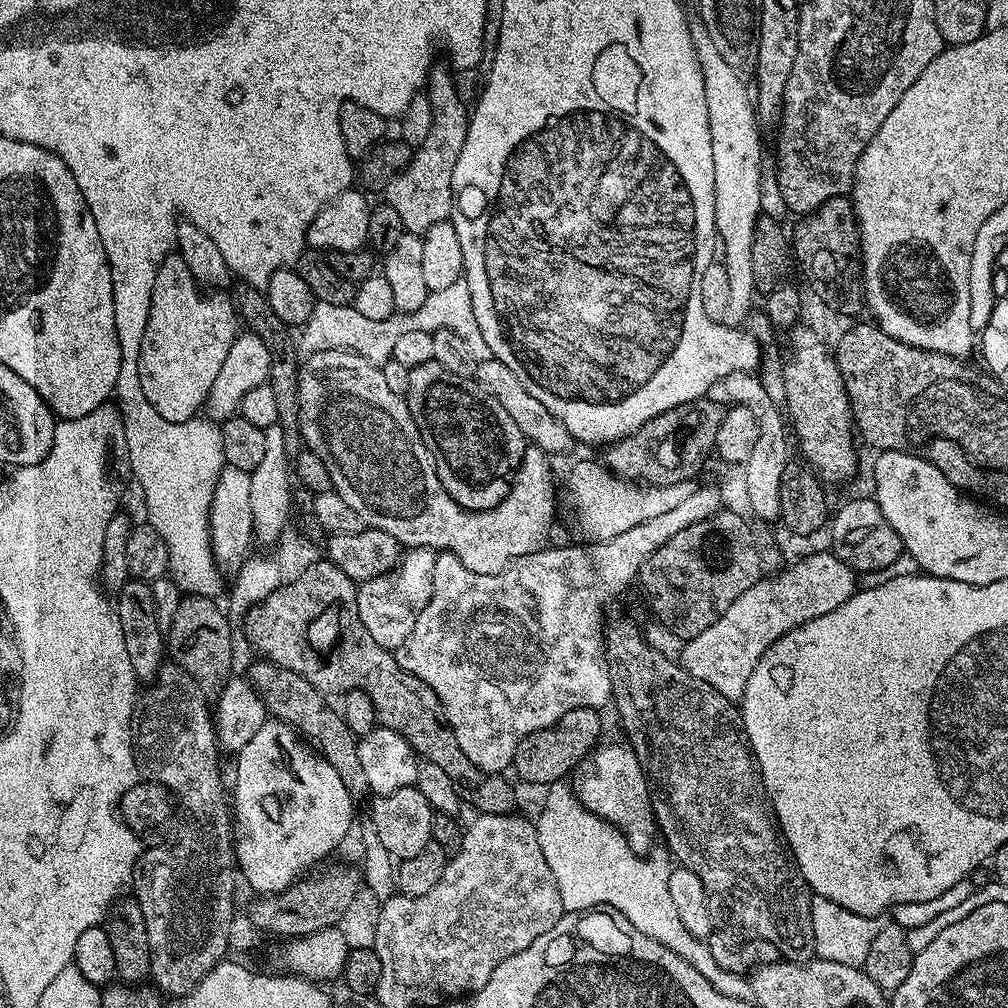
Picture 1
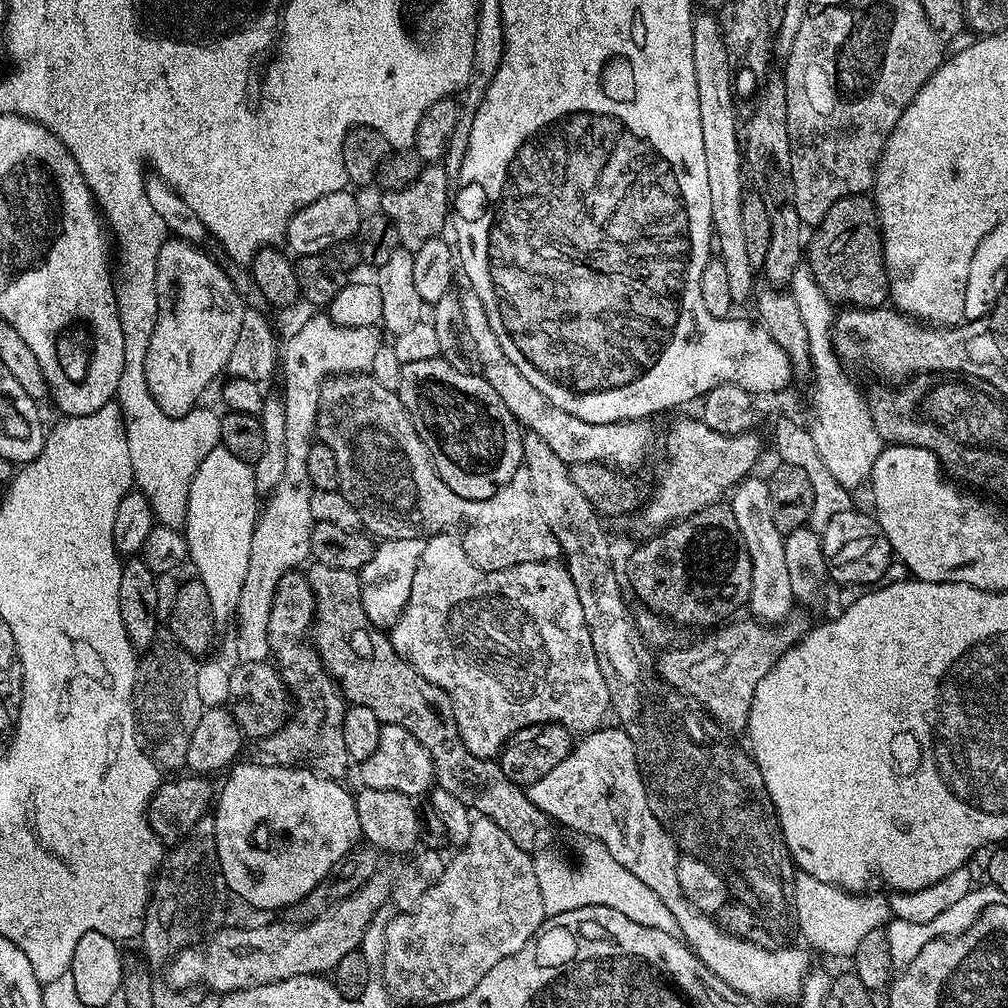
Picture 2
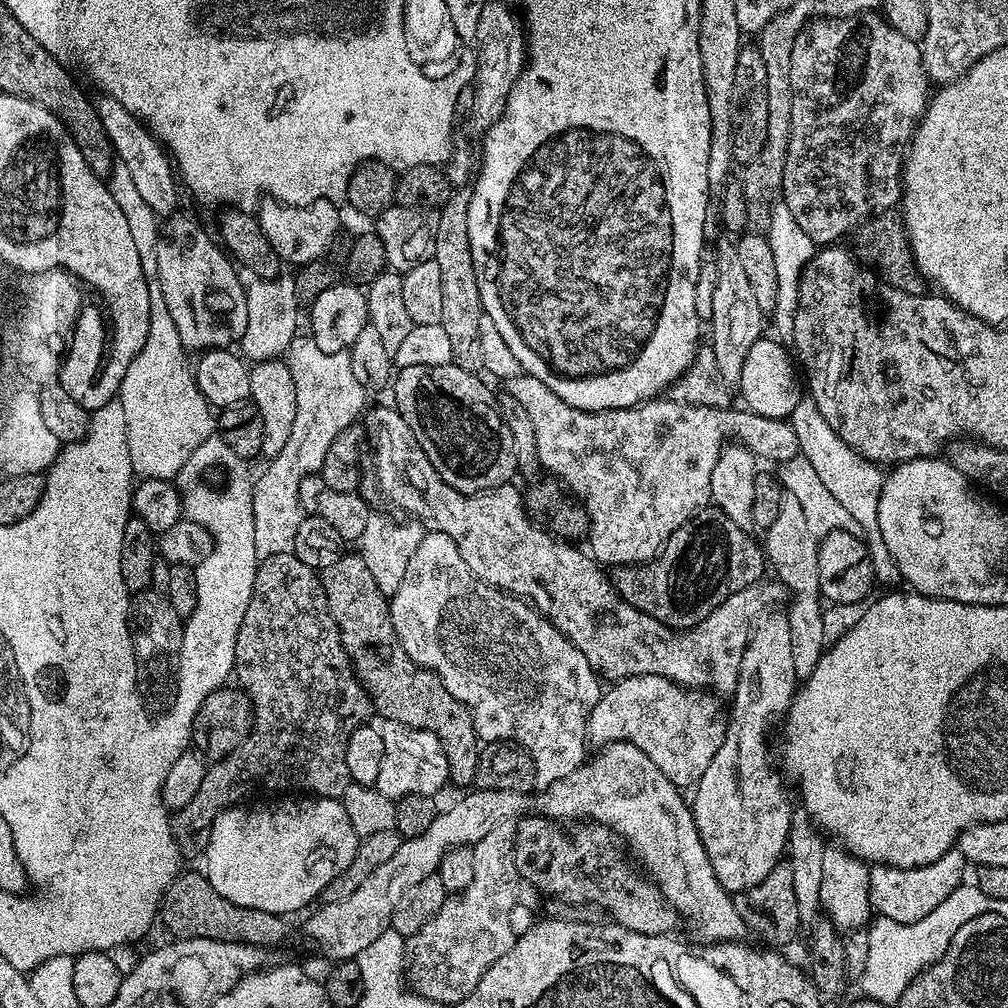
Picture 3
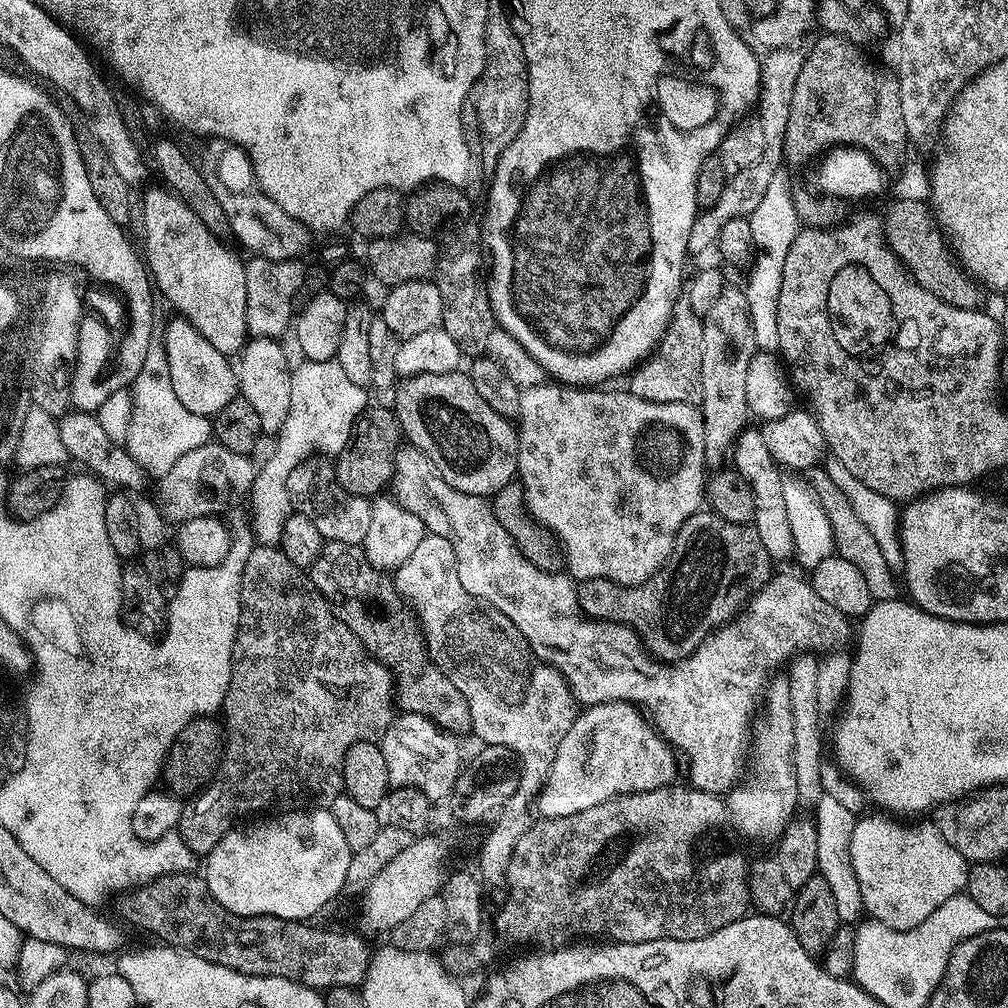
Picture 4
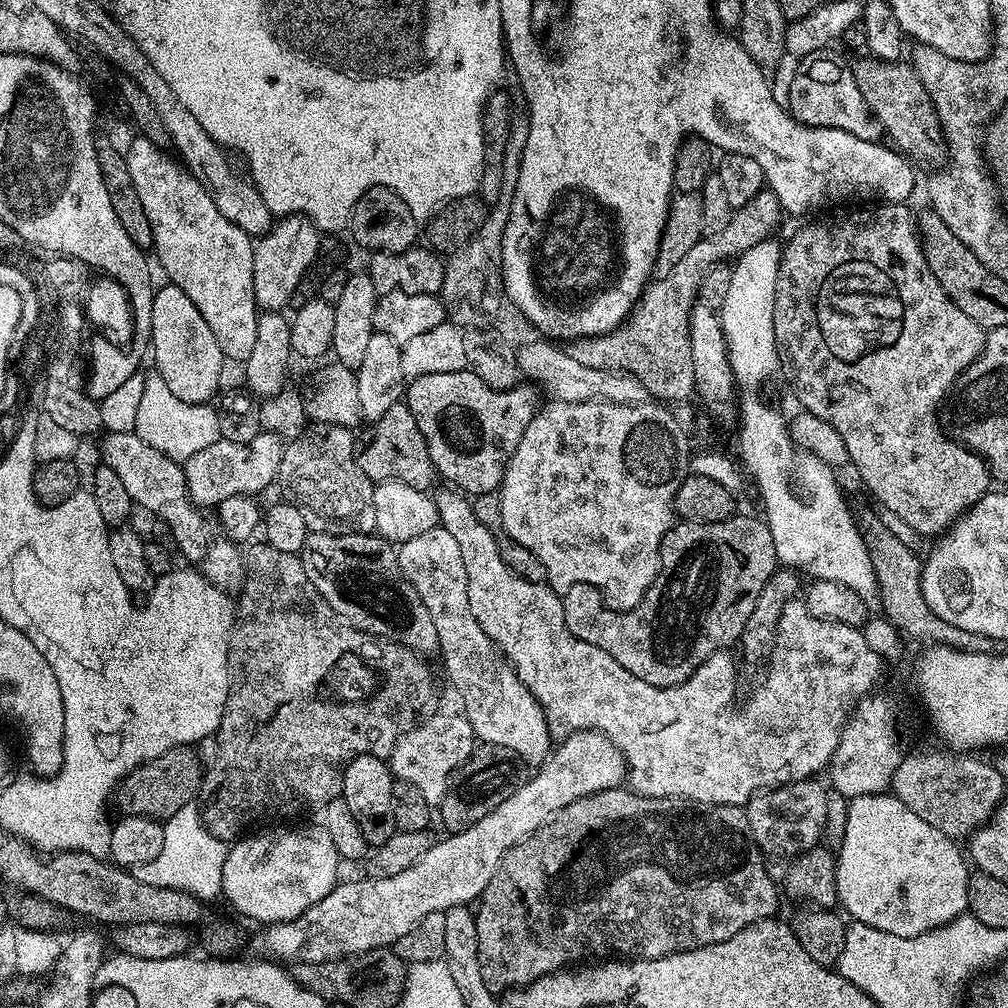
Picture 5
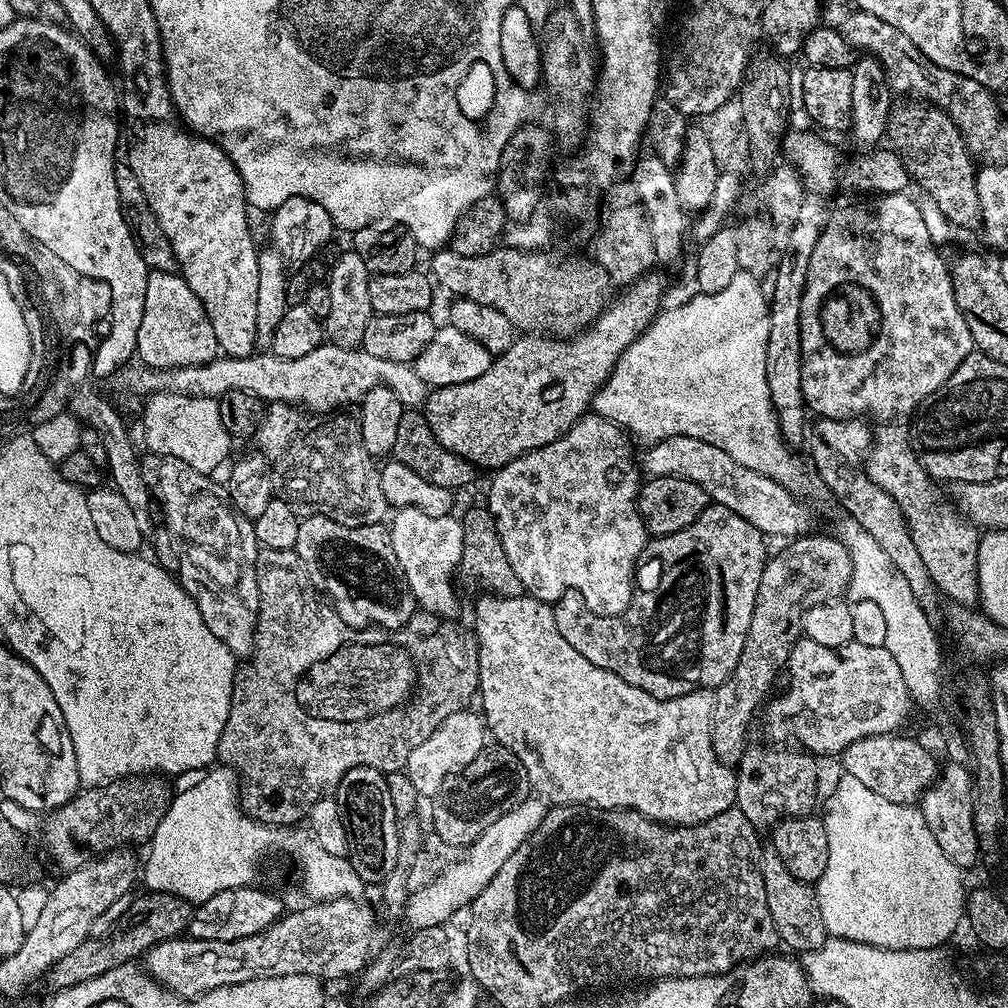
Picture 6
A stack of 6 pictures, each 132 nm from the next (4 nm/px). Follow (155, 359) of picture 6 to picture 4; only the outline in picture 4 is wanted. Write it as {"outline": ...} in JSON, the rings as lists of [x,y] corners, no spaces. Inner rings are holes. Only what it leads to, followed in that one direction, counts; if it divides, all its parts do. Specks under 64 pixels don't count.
{"outline":[[[181,323],[181,328],[172,328],[168,332],[166,347],[174,390],[178,398],[196,414],[214,418],[230,402],[234,395],[234,364],[225,353],[220,352],[196,327],[190,323]]]}

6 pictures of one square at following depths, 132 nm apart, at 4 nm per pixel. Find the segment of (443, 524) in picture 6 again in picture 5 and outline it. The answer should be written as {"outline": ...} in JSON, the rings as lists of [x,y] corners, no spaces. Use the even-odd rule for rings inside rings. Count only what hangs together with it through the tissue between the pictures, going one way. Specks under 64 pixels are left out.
{"outline":[[[434,527],[426,530],[426,534],[418,534],[418,538],[410,538],[398,548],[398,567],[401,576],[411,582],[414,590],[426,602],[426,610],[430,610],[430,618],[434,618],[434,630],[438,630],[438,656],[444,659],[444,668],[452,679],[454,687],[460,691],[464,699],[463,715],[467,716],[476,732],[477,741],[485,744],[501,744],[514,754],[518,754],[525,765],[539,766],[548,759],[554,748],[554,737],[548,719],[544,717],[544,707],[530,694],[530,690],[516,677],[516,670],[508,663],[503,651],[482,630],[478,618],[474,618],[474,610],[468,601],[468,583],[466,582],[466,565],[462,563],[462,550],[458,550],[458,542],[445,528]]]}

